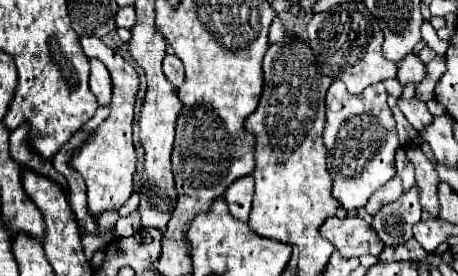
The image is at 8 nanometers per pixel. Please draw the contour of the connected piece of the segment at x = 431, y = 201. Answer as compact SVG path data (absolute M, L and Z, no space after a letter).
M407 145L407 155L409 155L409 161L415 165L415 179L419 185L421 207L431 217L437 217L439 215L439 197L437 197L439 175L435 171L435 165L425 157L421 147L417 145Z

